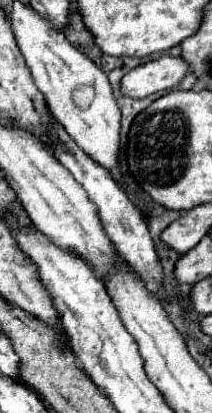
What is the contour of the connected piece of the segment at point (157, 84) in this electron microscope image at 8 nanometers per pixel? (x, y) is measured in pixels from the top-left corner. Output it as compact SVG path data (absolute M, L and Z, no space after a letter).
M163 55L155 61L147 61L129 71L121 81L121 91L129 97L149 97L157 91L165 91L181 83L189 65L183 57Z

